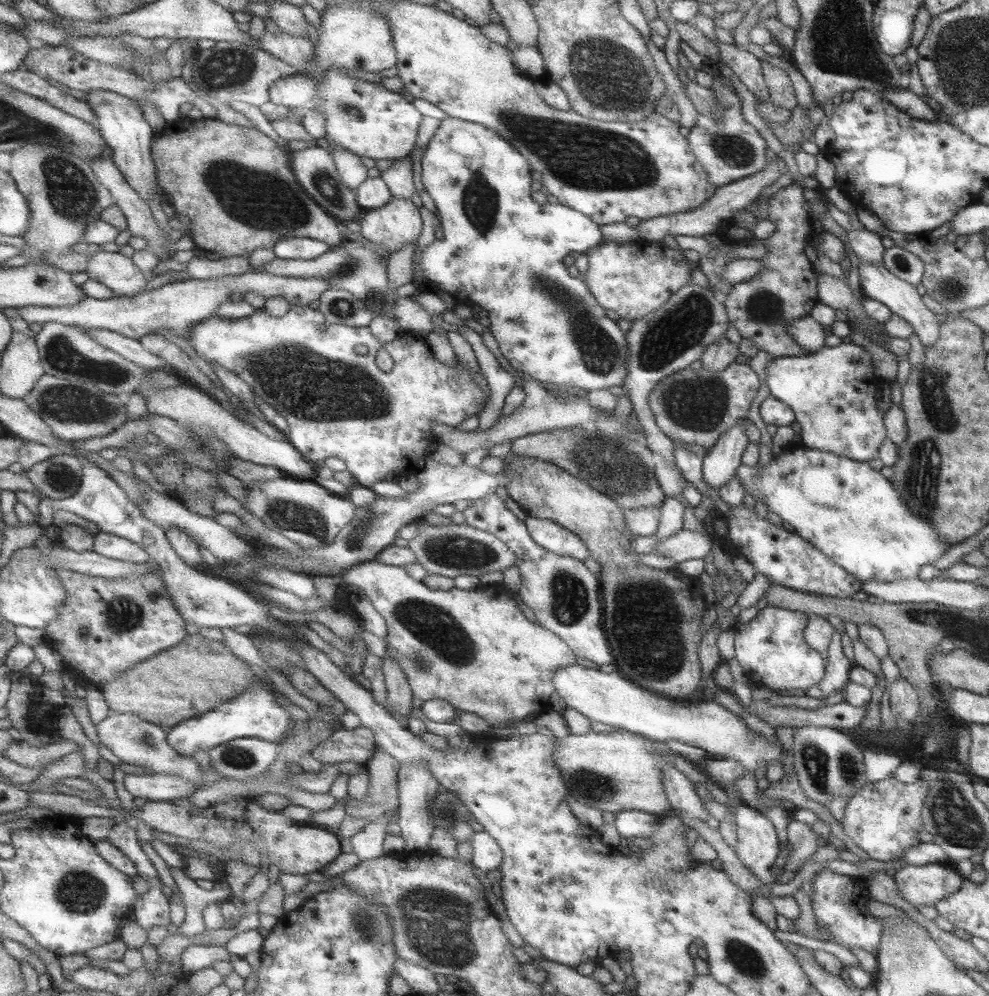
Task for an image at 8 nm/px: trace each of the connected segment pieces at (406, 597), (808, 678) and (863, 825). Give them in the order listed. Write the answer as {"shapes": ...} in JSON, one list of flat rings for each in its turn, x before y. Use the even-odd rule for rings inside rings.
{"shapes":[[[377,560,359,563,359,565,351,567,351,569,345,570,342,573,348,579,349,585,359,586,367,594,371,602,373,602,375,609,387,619,387,641,389,642,391,654,393,654,393,658,397,658,401,670,404,670,405,674,407,674,414,696,421,701,435,700,435,698,447,700,447,702,450,702,458,710,476,714,491,726,499,726,499,724,505,724,505,722,526,720,527,716,548,711,548,700,551,700,551,694,553,692,557,692,554,680,555,671,561,667,567,667,577,662,577,654,573,652,570,644,567,644,567,641,564,641,562,637,555,634,551,629,545,628,539,622,531,622,516,606,514,600,511,598,511,594,507,593,507,590,503,590,503,588,486,586,484,584,481,588,473,591,462,590,461,588,453,588,447,591,432,590,427,584,423,583,423,580,419,581,411,578,404,567,381,564]],[[766,606,751,620,742,623,735,620,731,626,734,634,735,660,741,665,748,680,769,689,806,690,817,685,824,675,824,659,817,650,807,646,803,629,807,615,801,612]],[[893,777,867,782,853,793,843,806,842,830,867,853,868,858,889,862,896,860,907,848,919,843,921,830,921,807,928,787,920,780,905,784]]]}

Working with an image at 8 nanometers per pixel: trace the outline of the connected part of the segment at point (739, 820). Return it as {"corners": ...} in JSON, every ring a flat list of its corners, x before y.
{"corners":[[745,804,734,806,737,842,734,852,741,864,757,877,761,885,769,886,773,881,769,866,779,853,778,838,773,825]]}

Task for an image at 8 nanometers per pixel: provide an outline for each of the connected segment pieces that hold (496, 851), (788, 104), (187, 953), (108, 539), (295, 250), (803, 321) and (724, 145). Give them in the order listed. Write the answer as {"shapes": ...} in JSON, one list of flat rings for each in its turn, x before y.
{"shapes":[[[486,830,475,832,471,840,474,848,472,863,481,872,493,872,503,866,505,853,499,841]],[[764,61,759,63,761,63,762,75,768,90,769,101,779,108,791,111,796,107,796,96,787,72,783,72,777,66,771,66,771,64,767,64]],[[198,941,193,946,187,946,182,952,182,967,187,974,210,968,214,962,231,960,225,946,213,946,207,944,202,946]],[[99,531,95,535,94,550,105,556,125,560,125,562,135,562,135,564,143,564,151,559,149,552,143,546,104,531]],[[285,237,275,245,274,254,286,260,316,260,329,252,332,246,309,237]],[[809,315,795,319,787,325,787,334,806,352,814,353,825,345,825,330]],[[717,72,713,77,713,83,708,87,715,92,717,100,721,102,722,114,718,120,698,114,696,123,689,128,686,138,693,156,699,160,699,164,707,172,707,180,720,187,763,170,768,161,765,159,765,140,751,124,743,120,741,100,733,88,723,85]]]}

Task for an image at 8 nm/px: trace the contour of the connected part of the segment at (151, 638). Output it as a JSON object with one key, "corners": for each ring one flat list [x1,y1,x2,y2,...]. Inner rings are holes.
{"corners":[[55,568,55,572,63,580,67,601,63,604,59,618,45,628,50,644,61,653,64,662,79,670,98,688,103,688,105,683,117,679,131,667,139,666,139,663,177,646,187,636,187,621,176,608,162,572,119,579,81,574,67,568]]}

